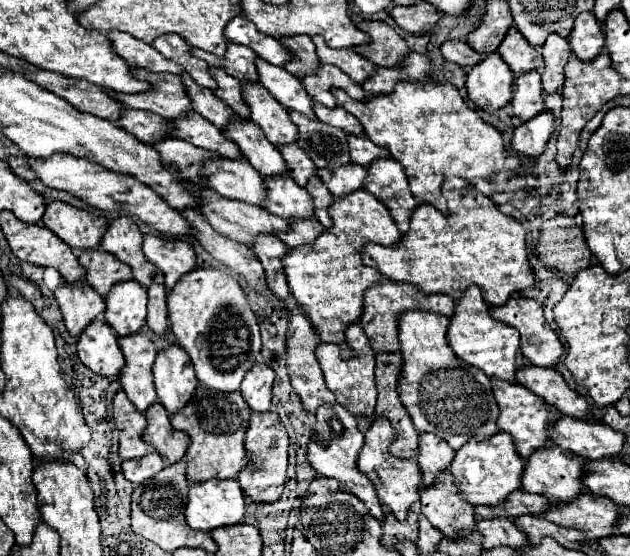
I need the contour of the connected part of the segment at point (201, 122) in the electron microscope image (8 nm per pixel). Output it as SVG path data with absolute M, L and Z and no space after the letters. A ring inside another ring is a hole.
M189 112L185 120L173 120L173 128L177 128L177 132L173 132L175 138L187 140L197 148L219 152L221 156L229 158L245 158L241 150L231 140L227 140L215 124L209 124L209 120L197 116L197 112Z

